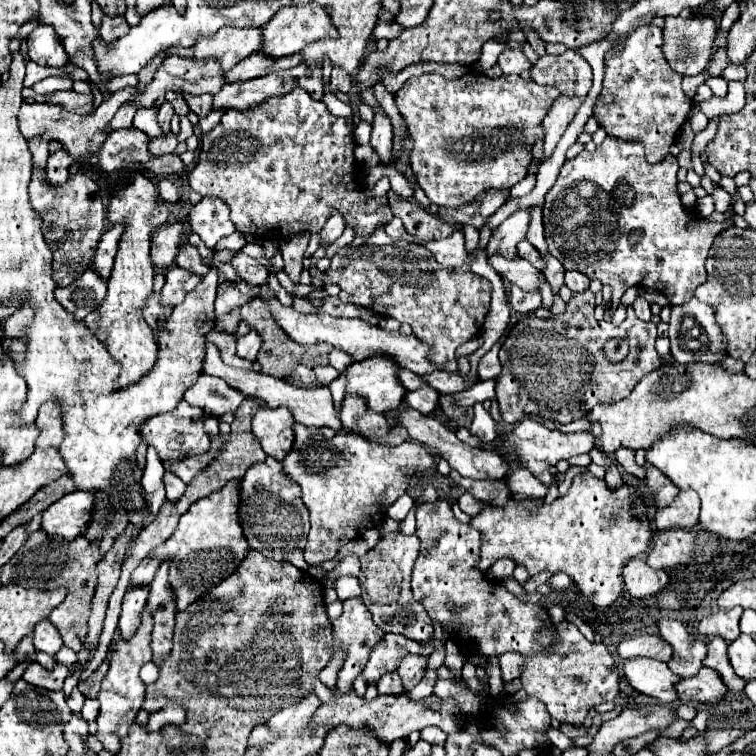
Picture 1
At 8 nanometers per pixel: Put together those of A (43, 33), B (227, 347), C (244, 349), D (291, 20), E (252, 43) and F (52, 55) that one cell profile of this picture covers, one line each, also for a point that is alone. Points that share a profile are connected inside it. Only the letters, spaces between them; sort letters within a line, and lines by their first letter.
A F
B
C
D
E

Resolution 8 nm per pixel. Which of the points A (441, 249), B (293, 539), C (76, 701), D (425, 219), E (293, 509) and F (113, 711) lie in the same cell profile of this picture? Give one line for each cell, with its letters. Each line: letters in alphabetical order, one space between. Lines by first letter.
A
B E
C
D
F

